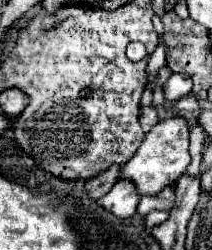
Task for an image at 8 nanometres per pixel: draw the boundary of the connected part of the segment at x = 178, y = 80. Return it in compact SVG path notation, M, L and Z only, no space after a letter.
M173 73L169 77L169 81L163 85L163 93L165 93L165 99L171 101L171 103L185 97L185 95L189 95L191 93L189 77L185 77L183 73Z

